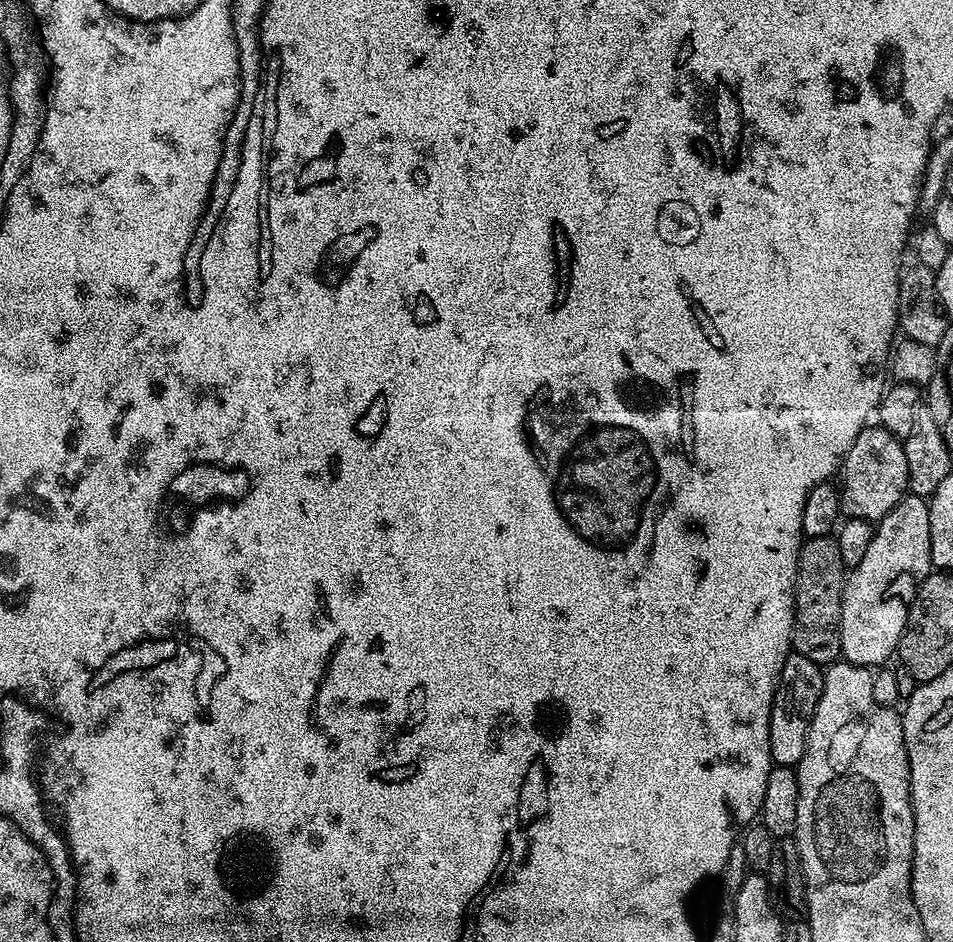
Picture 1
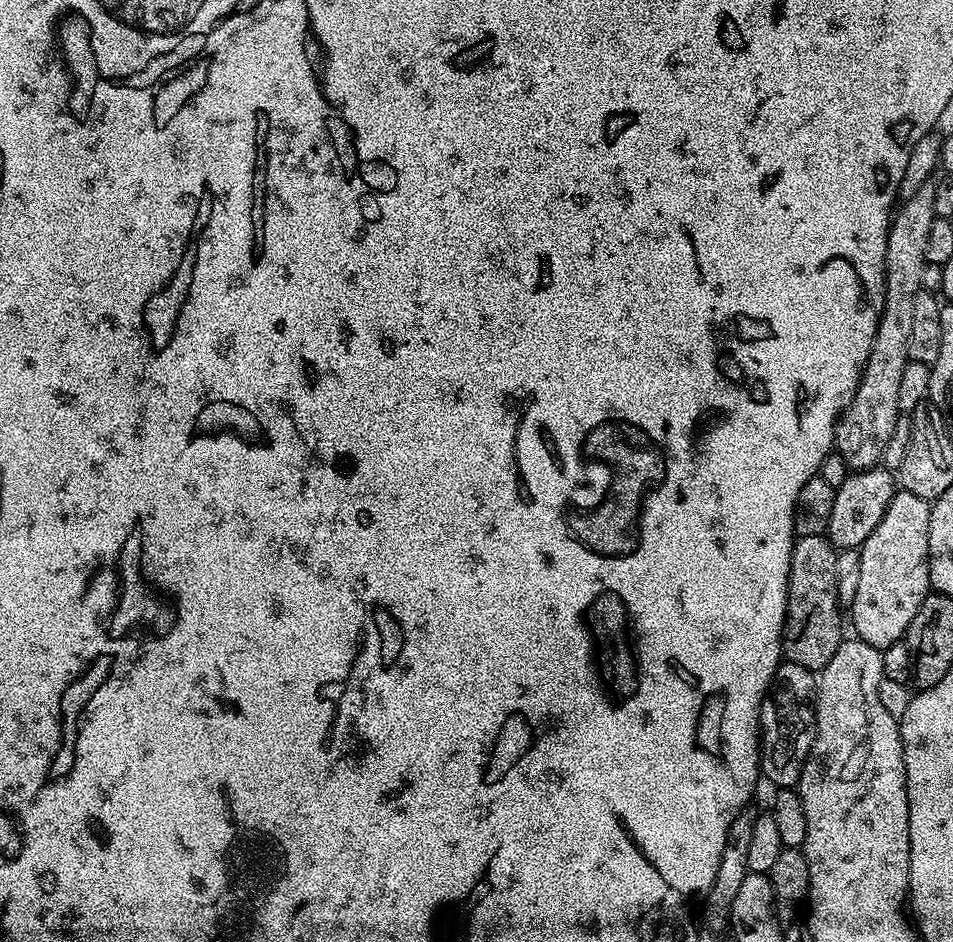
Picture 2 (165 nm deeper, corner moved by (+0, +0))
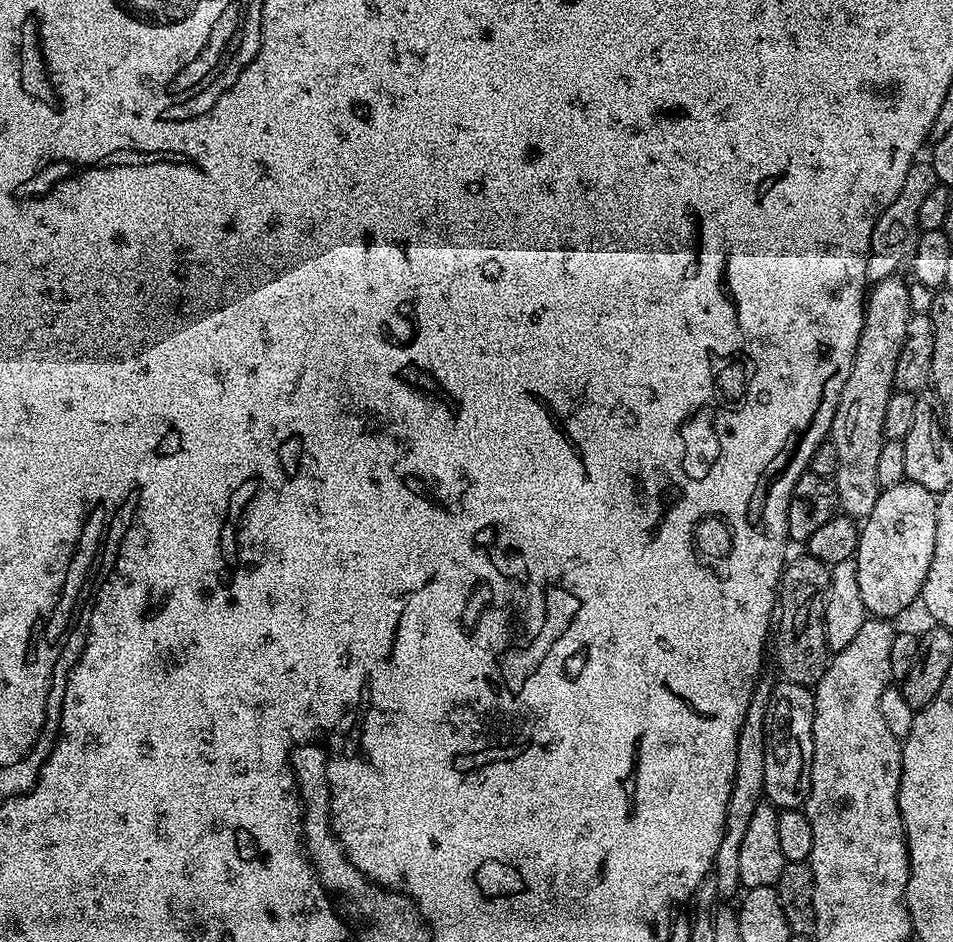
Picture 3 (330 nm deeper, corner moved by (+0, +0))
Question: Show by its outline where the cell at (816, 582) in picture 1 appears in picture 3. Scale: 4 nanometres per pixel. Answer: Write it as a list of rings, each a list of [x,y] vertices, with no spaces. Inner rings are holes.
[[[801,554],[797,560],[789,559],[784,565],[784,573],[780,575],[780,591],[778,593],[778,619],[774,624],[774,648],[776,644],[776,664],[780,667],[780,676],[795,684],[814,686],[822,678],[828,668],[830,653],[826,642],[824,619],[820,617],[820,592],[828,592],[824,584],[830,586],[829,565],[818,562],[818,558]]]

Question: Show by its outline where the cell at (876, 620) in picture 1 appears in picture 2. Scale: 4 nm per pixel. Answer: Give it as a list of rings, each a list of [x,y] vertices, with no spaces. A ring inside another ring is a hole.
[[[897,491],[892,497],[882,522],[874,526],[874,534],[860,547],[862,575],[858,578],[858,594],[850,606],[852,628],[859,639],[881,650],[901,643],[908,635],[914,614],[929,595],[928,531],[932,509],[929,501],[918,494]]]

